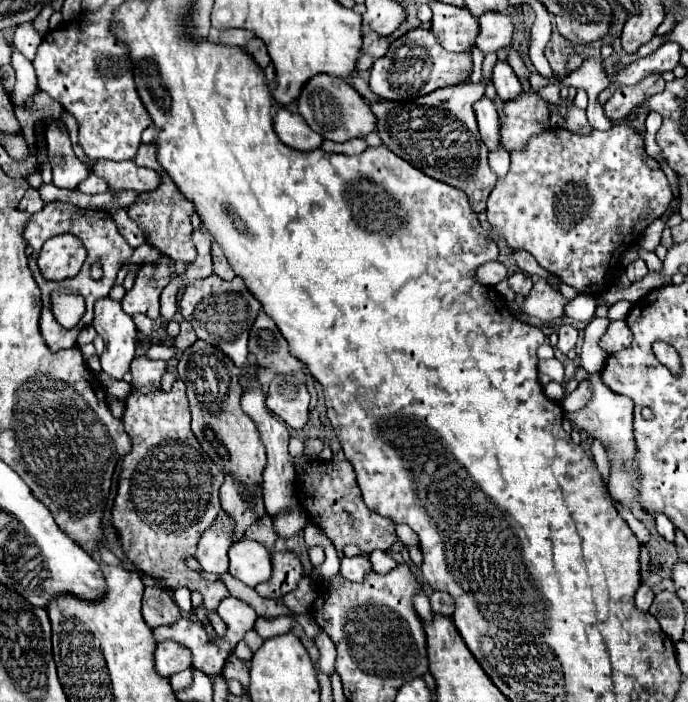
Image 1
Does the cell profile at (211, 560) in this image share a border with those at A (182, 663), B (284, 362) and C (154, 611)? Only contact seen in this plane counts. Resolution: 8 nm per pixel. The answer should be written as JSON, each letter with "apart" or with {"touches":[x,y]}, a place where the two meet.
{"A":"apart","B":"apart","C":"apart"}

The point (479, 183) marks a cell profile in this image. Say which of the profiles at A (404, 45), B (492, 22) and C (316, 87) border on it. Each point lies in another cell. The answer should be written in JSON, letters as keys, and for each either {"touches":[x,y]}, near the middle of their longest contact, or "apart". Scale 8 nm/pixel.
{"A":{"touches":[422,95]},"B":{"touches":[499,49]},"C":{"touches":[373,114]}}

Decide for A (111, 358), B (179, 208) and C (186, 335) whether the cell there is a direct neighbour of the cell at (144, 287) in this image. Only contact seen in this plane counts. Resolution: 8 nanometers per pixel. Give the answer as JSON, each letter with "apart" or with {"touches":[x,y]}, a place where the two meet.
{"A":{"touches":[124,311]},"B":{"touches":[168,257]},"C":"apart"}

